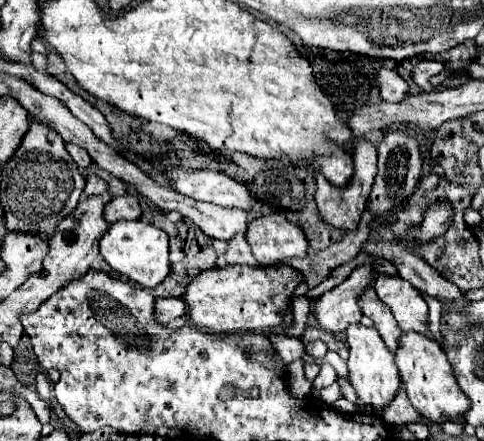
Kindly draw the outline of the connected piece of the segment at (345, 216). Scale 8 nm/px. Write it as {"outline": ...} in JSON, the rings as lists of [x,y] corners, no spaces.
{"outline":[[[365,140],[357,142],[355,148],[353,148],[353,160],[355,160],[355,174],[345,188],[333,188],[321,174],[315,174],[315,180],[317,180],[315,200],[317,200],[319,214],[327,224],[331,224],[339,230],[357,228],[357,224],[361,220],[361,212],[365,210],[365,202],[369,198],[373,180],[377,176],[377,148],[371,142],[365,142]]]}

